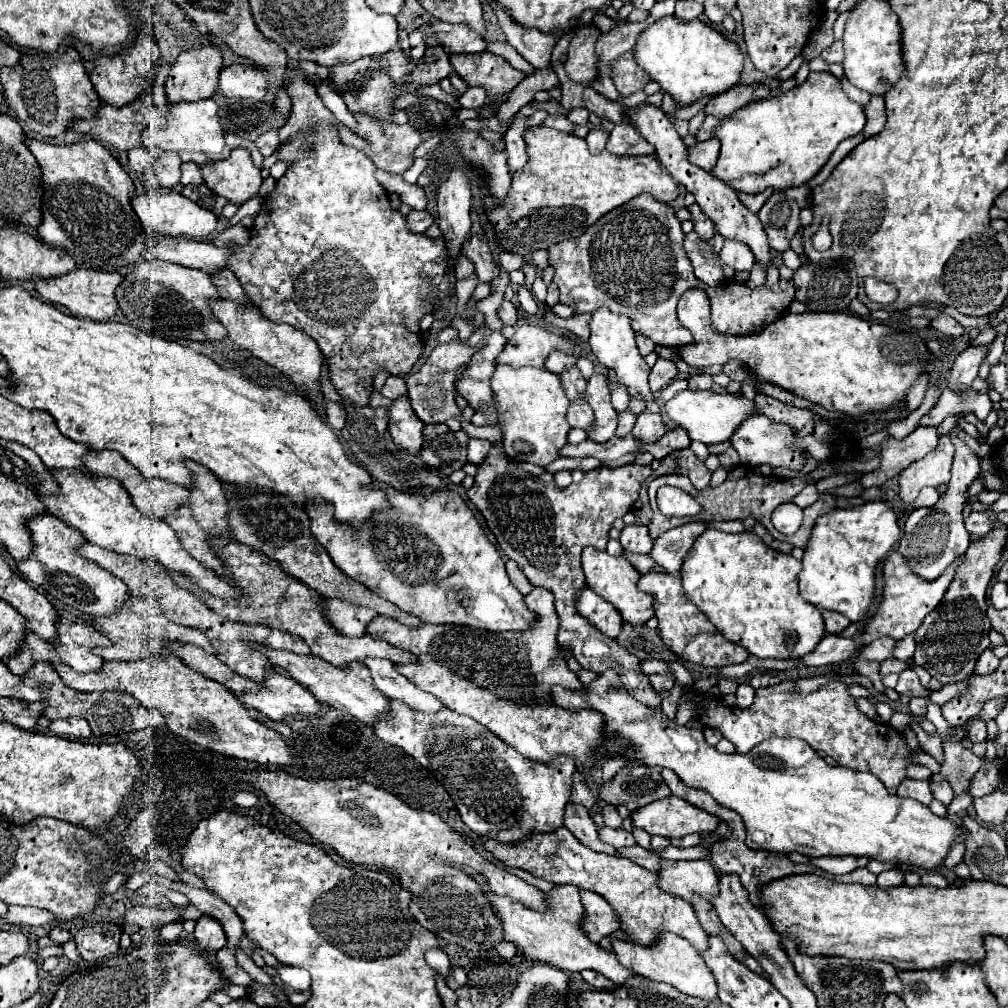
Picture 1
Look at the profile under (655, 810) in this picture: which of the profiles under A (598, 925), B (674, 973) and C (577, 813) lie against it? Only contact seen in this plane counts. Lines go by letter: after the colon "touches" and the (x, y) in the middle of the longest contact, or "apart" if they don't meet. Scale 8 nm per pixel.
A: apart
B: apart
C: apart

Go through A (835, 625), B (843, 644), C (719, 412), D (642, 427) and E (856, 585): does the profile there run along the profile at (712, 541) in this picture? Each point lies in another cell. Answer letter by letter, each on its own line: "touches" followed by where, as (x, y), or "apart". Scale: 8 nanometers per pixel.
A: touches (823, 621)
B: touches (814, 648)
C: apart
D: apart
E: touches (799, 591)

